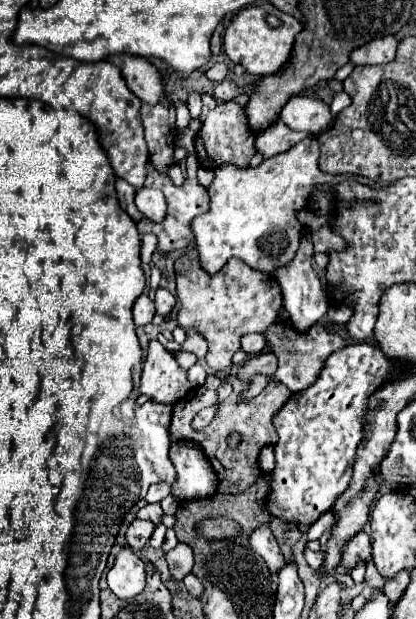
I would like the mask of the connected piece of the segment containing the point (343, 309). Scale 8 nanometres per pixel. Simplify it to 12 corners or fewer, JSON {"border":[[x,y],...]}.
{"border":[[332,305],[327,312],[332,323],[346,323],[353,315],[350,306]]}

